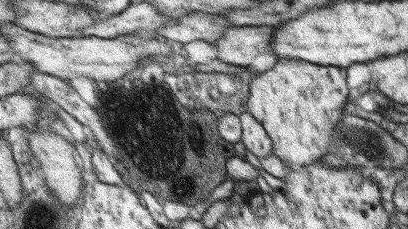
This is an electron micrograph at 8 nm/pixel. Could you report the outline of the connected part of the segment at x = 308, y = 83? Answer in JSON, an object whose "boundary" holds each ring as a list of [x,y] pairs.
{"boundary":[[[297,59],[276,60],[270,70],[252,73],[245,110],[264,129],[271,140],[271,154],[287,164],[292,170],[300,170],[307,165],[322,164],[321,157],[329,152],[335,126],[341,120],[343,106],[347,102],[348,83],[346,69],[336,66],[319,66]]]}

